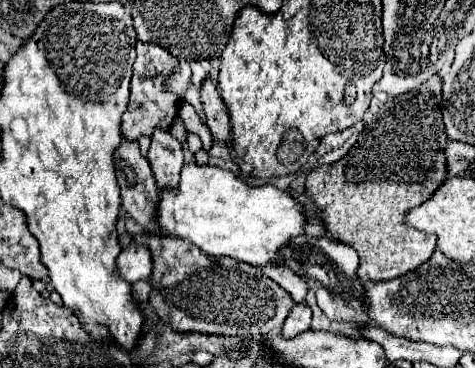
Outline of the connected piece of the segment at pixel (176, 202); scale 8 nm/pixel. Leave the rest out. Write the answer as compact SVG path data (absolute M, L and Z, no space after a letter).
M188 163L182 167L180 183L174 189L158 189L158 207L156 207L156 223L162 233L180 237L208 255L228 255L238 261L246 261L252 265L266 265L276 259L276 253L282 245L290 241L290 237L304 233L304 211L290 197L290 193L276 189L274 185L252 187L240 181L234 173L214 167L214 165L196 165Z

